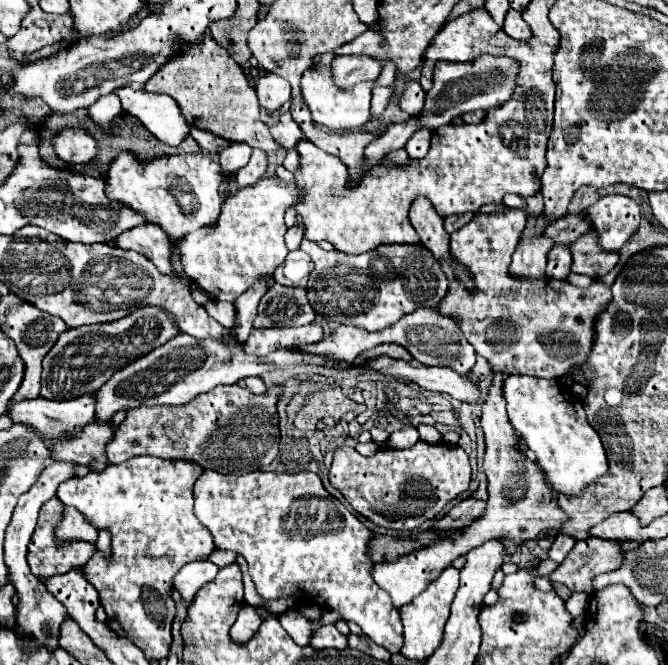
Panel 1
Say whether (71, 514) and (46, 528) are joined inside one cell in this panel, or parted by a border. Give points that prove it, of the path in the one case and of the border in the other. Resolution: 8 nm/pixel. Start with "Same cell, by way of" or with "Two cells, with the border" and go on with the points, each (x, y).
Two cells, with the border (65, 506), (62, 519), (60, 520), (60, 523), (57, 525), (56, 528), (57, 541), (84, 541), (95, 544)

